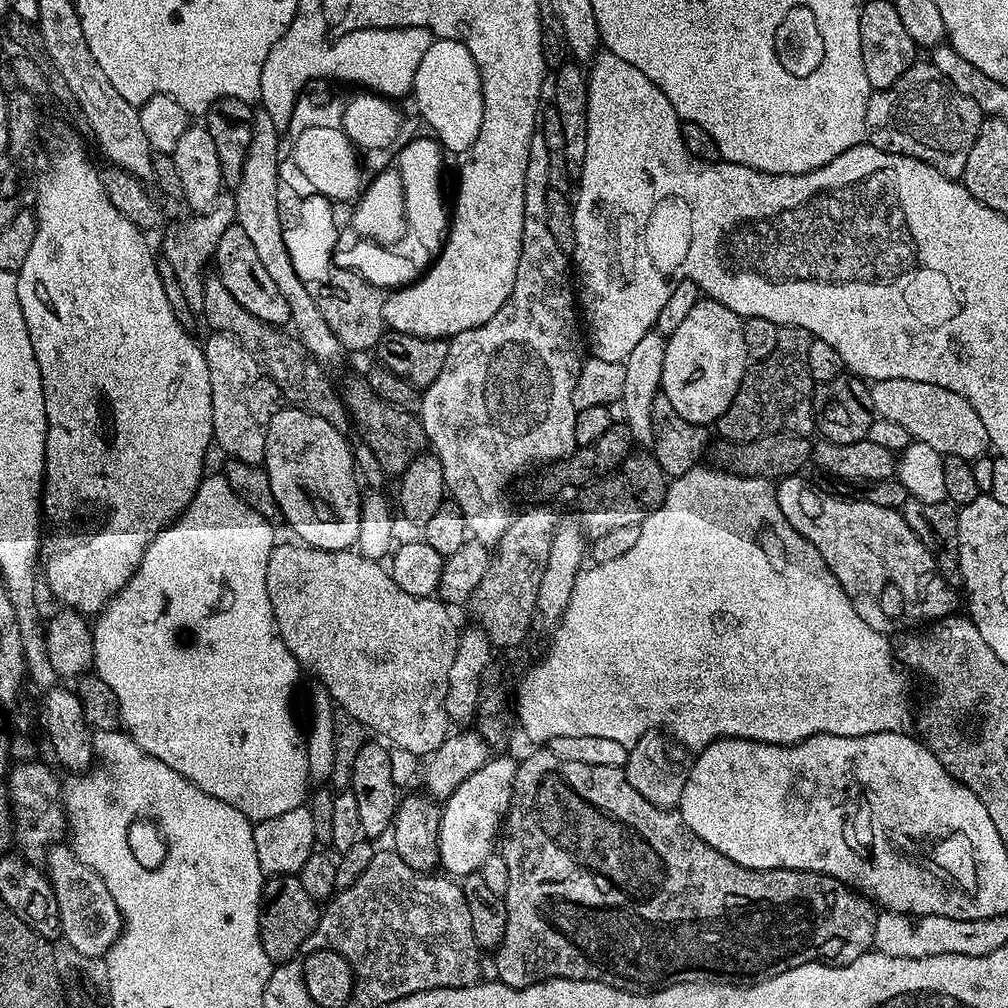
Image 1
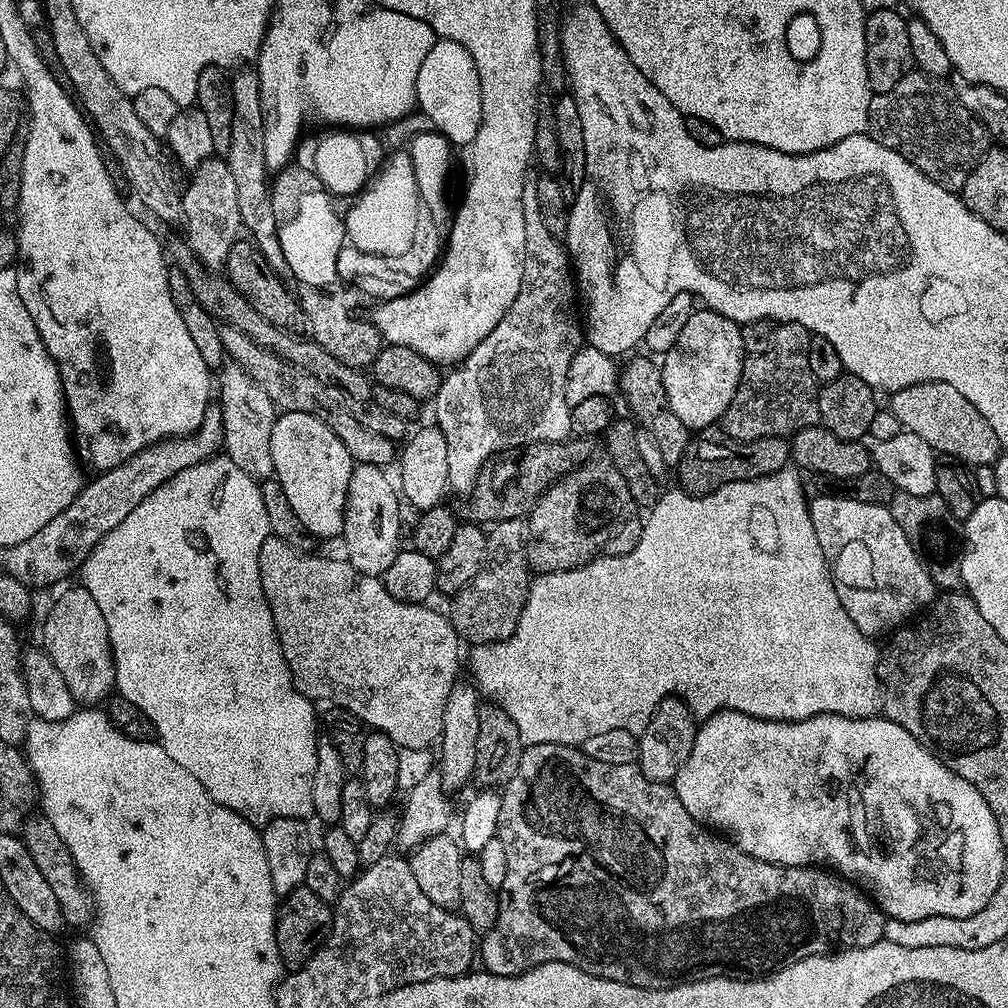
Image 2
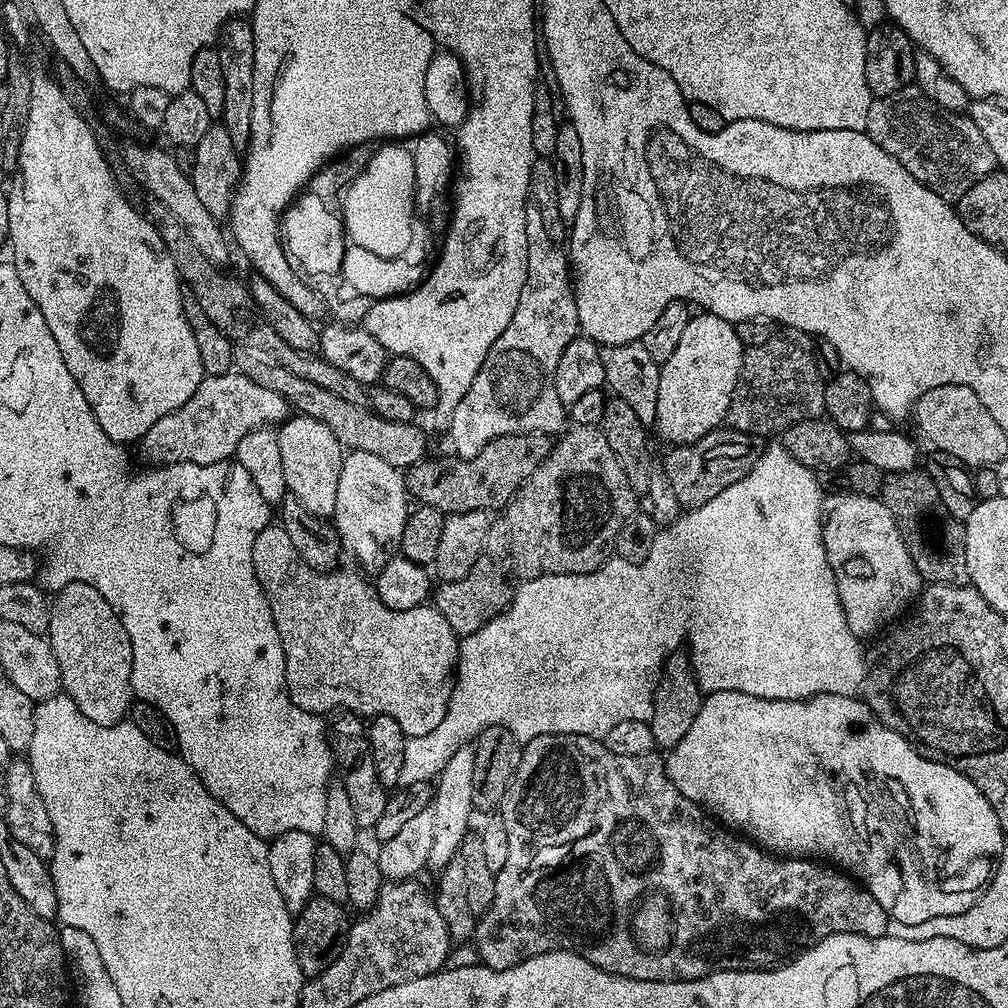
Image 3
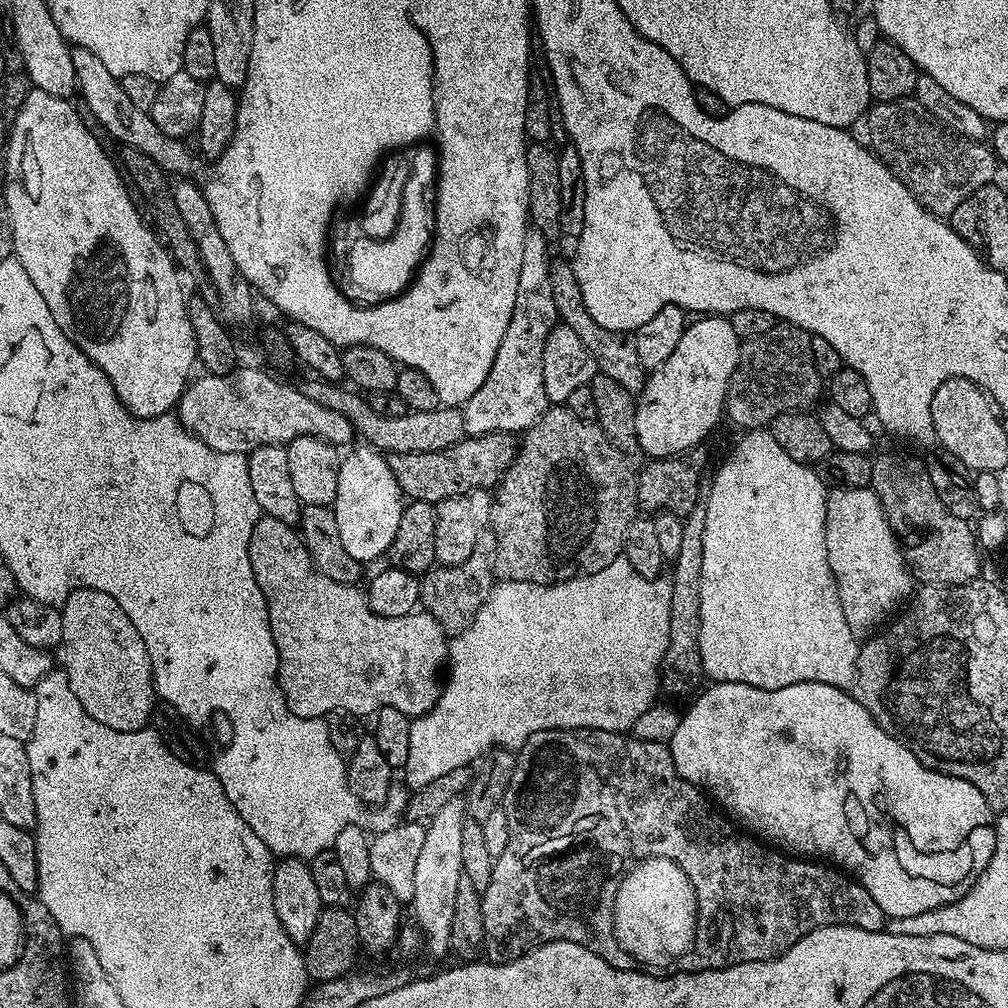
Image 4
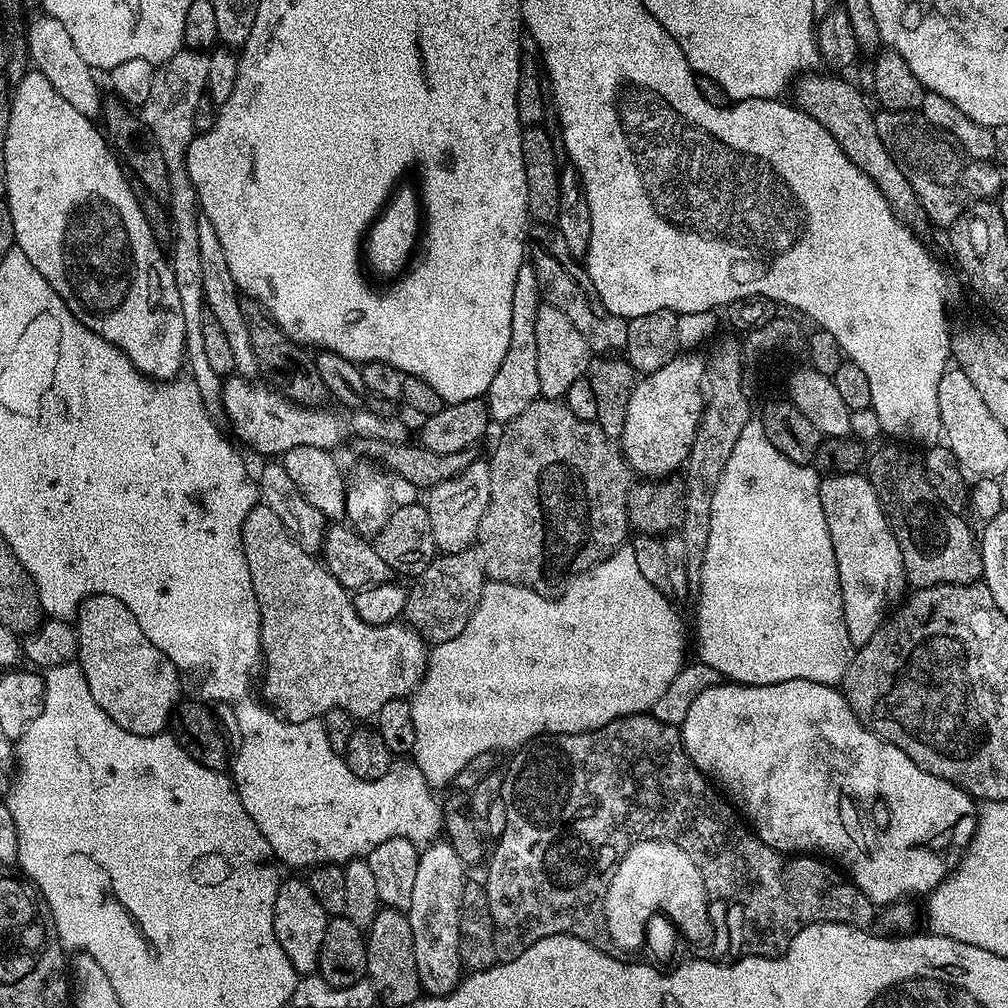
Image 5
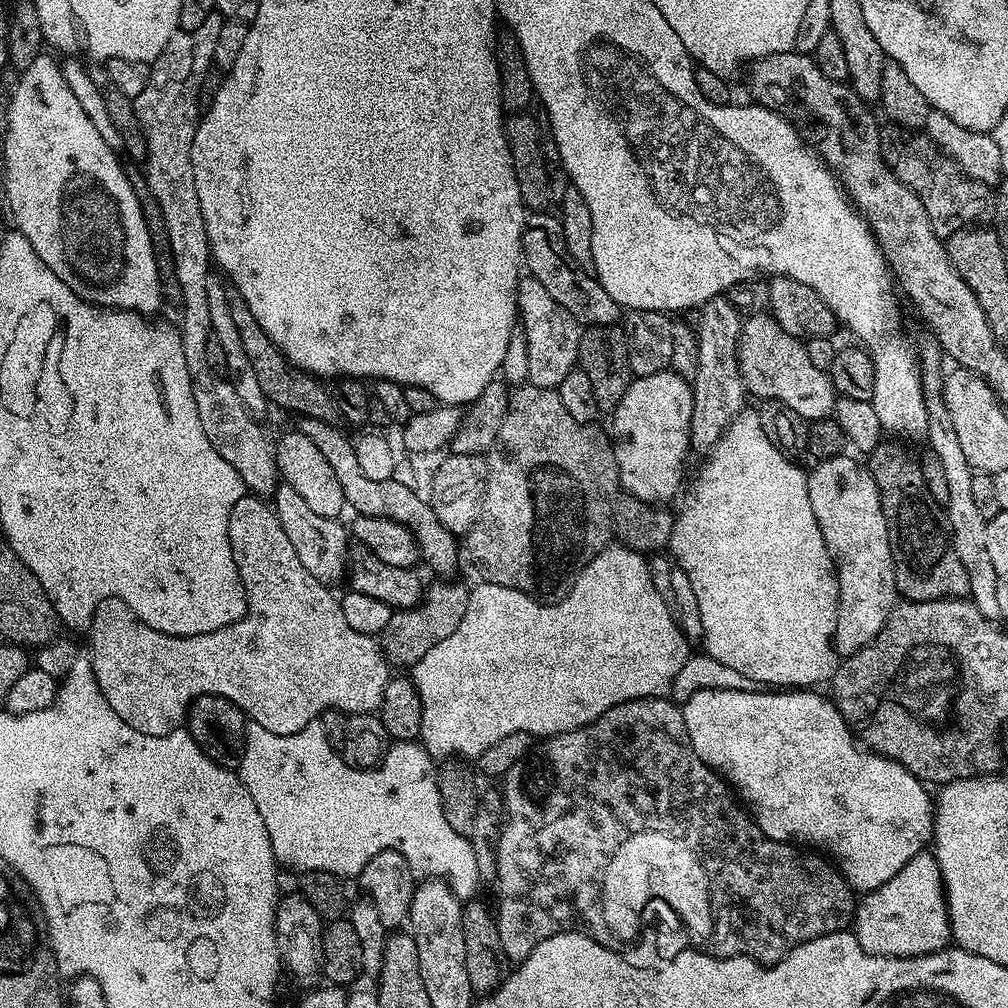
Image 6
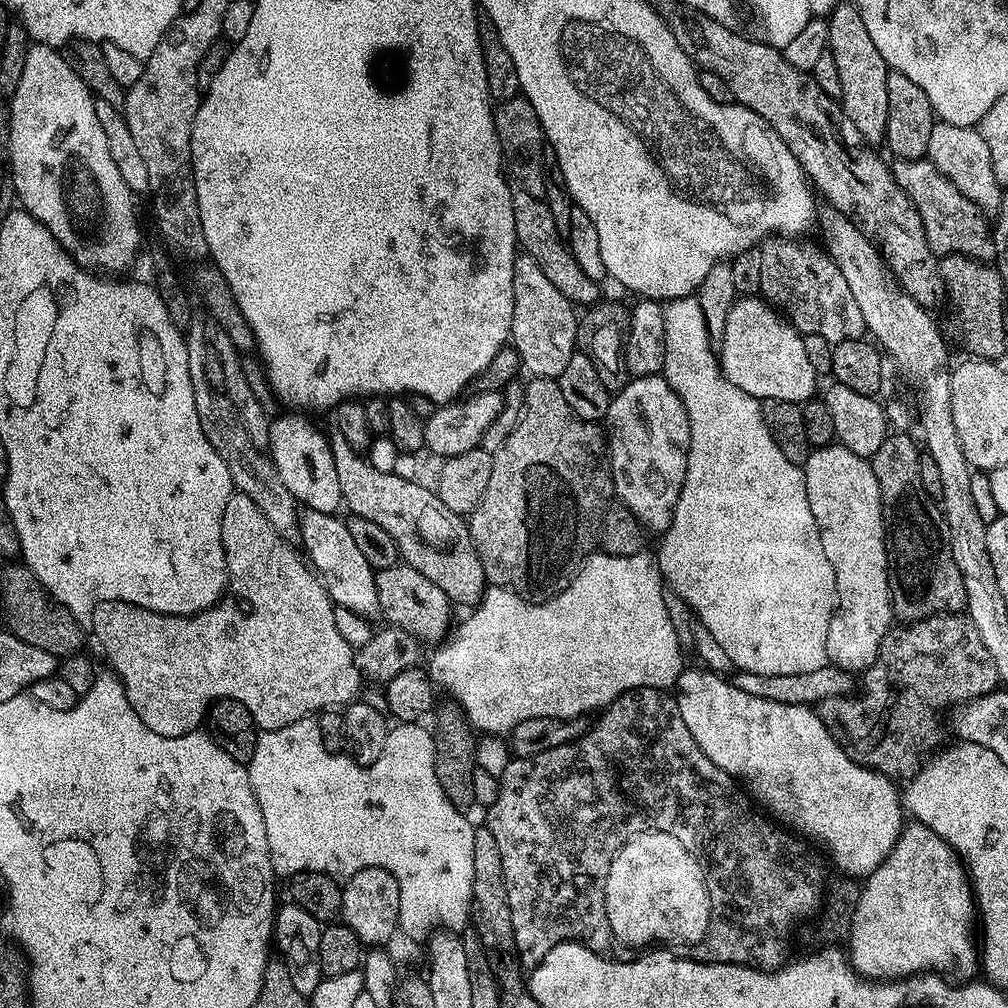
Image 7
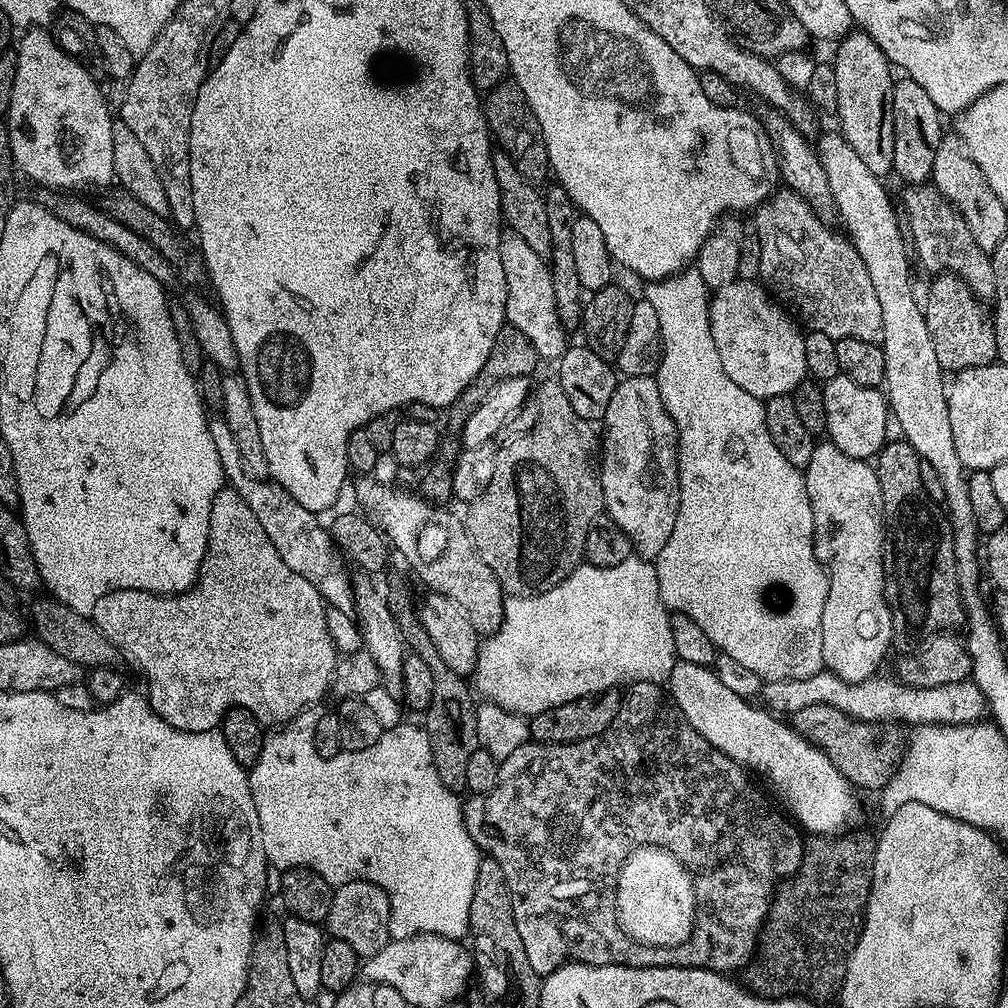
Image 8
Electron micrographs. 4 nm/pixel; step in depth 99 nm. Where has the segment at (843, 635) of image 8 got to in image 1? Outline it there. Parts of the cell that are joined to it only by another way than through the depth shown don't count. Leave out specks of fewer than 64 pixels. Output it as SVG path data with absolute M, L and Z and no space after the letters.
M800 474L786 476L775 485L778 506L790 526L822 554L826 566L830 566L834 578L838 578L842 590L852 600L854 610L858 610L858 618L870 630L903 634L957 611L956 592L952 589L955 587L938 578L930 550L910 530L897 509L878 506L867 498L843 500L819 492L804 478Z

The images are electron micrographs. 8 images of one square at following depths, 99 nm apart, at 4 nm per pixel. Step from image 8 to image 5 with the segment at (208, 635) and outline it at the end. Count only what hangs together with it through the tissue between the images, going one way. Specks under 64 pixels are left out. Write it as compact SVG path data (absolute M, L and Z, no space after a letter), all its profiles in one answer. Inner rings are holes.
M257 503L246 514L246 522L242 522L242 550L260 607L262 696L283 719L315 720L331 708L341 708L357 718L374 718L386 702L411 697L419 688L429 654L424 637L404 622L386 626L362 622L352 605L349 589L343 588L313 553L302 550L294 542L270 506ZM87 596L75 614L74 627L80 672L90 698L122 730L139 736L161 735L169 727L172 711L181 699L181 677L146 638L134 614L113 596Z

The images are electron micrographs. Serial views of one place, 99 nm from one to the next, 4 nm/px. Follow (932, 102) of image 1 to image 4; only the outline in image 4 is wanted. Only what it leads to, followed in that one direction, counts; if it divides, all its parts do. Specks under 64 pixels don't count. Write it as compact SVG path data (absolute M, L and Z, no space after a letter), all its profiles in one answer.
M914 98L873 103L866 113L867 120L869 140L867 143L871 151L891 168L892 173L908 187L910 194L918 198L920 205L936 216L951 217L952 212L958 210L958 206L962 206L962 202L966 202L970 194L974 194L974 190L997 179L998 161L995 152L987 143L971 140L950 131L943 124L939 124Z

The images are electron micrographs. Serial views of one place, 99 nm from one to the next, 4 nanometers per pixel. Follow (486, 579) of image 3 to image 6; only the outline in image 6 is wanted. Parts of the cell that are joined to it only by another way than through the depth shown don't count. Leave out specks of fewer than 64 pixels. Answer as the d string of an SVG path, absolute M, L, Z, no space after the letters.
M436 582L423 589L420 603L412 608L401 608L393 611L390 623L382 634L382 647L391 663L411 666L423 658L427 652L442 638L446 638L458 626L462 614L468 605L467 587L452 582Z

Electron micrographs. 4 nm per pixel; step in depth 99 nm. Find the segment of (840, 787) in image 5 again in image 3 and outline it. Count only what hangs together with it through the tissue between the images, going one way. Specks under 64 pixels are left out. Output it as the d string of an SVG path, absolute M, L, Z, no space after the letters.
M732 690L709 692L703 697L701 708L690 730L667 753L664 769L668 772L670 782L678 786L678 794L701 805L705 812L721 824L743 834L759 847L771 849L773 853L783 854L788 858L823 858L829 865L851 874L870 894L874 894L878 906L886 910L889 920L897 920L903 924L930 922L930 918L953 916L970 910L970 906L976 904L980 893L990 883L994 871L993 857L1006 846L1006 829L998 822L998 814L994 814L994 806L986 802L982 790L978 790L978 786L974 786L974 782L970 782L966 774L958 774L958 770L942 762L922 758L911 740L887 728L876 719L863 699L856 696L818 694L811 696L809 700L767 700L754 698L754 694L738 694Z

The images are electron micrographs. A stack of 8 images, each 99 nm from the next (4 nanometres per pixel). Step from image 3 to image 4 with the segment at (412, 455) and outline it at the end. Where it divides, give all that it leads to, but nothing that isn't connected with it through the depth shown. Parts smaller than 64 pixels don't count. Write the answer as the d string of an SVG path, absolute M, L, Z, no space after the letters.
M308 378L305 384L299 385L299 390L302 394L306 394L306 398L312 398L314 402L342 414L342 418L352 423L353 433L365 445L371 445L381 453L410 454L446 450L465 439L464 414L459 407L441 406L429 412L408 412L405 416L398 418L382 418L382 414L374 414L374 410L370 410L367 399L359 391L340 387L344 386L331 380Z

